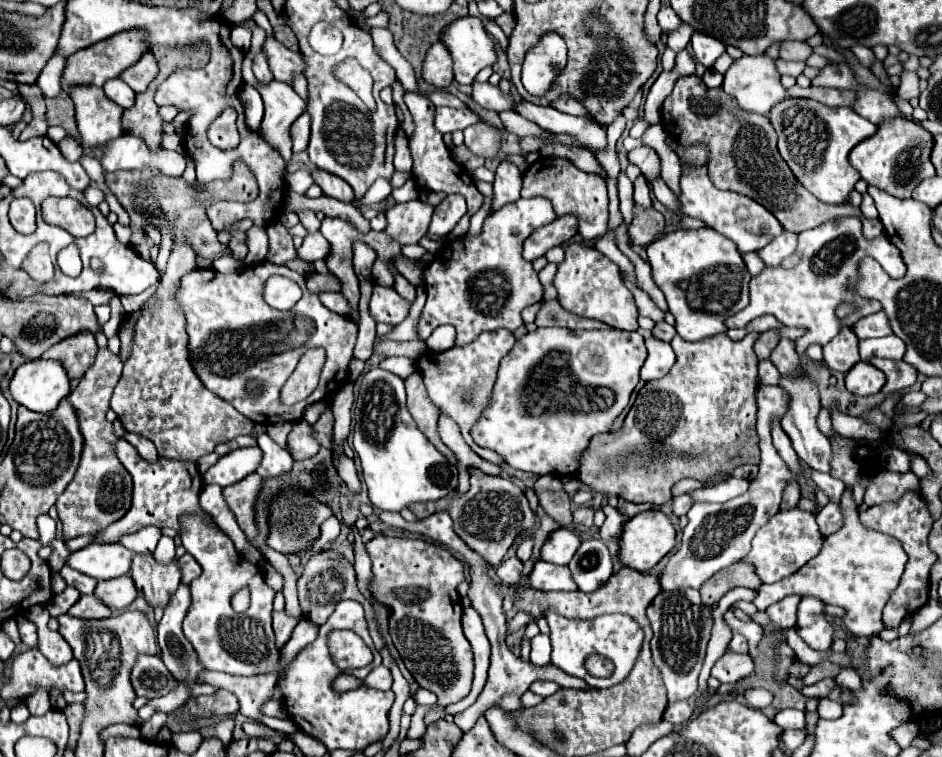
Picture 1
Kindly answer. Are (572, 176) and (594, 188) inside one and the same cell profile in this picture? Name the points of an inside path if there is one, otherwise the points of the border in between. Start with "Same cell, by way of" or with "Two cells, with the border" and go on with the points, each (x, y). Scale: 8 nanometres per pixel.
Same cell, by way of (581, 182)

